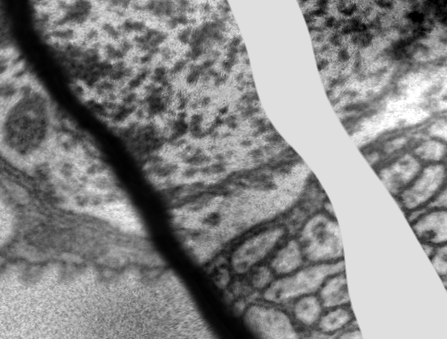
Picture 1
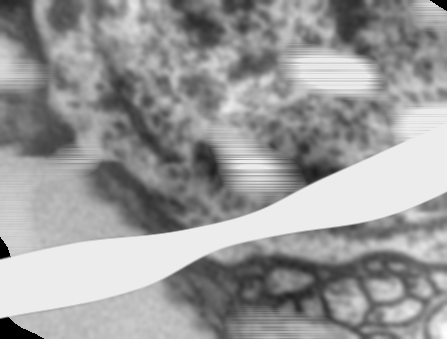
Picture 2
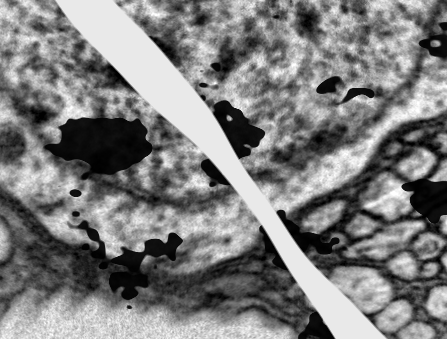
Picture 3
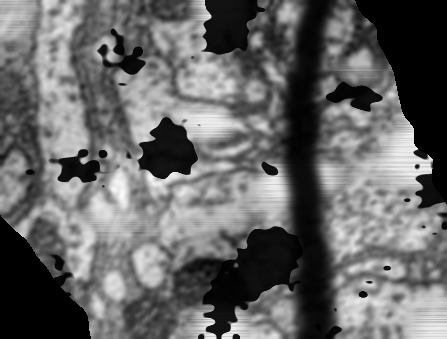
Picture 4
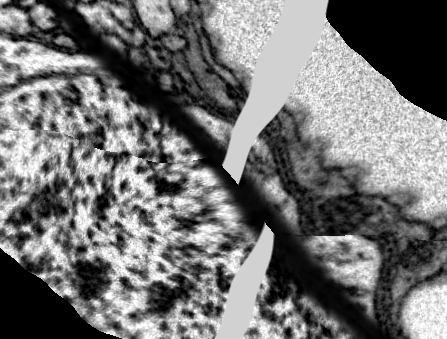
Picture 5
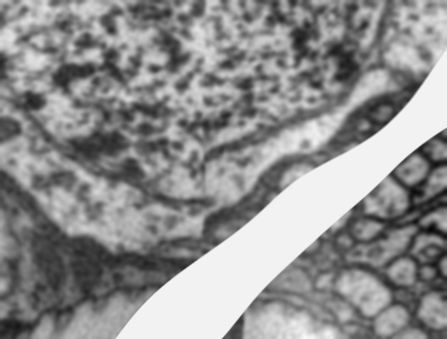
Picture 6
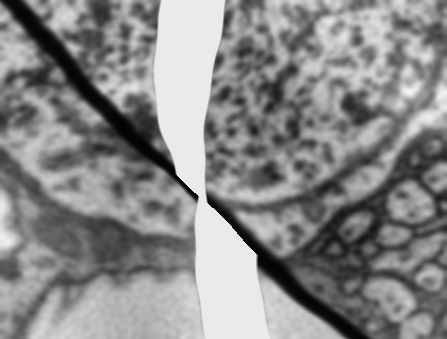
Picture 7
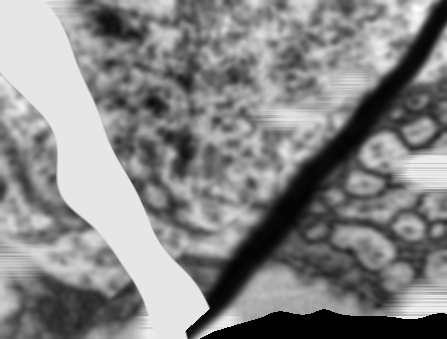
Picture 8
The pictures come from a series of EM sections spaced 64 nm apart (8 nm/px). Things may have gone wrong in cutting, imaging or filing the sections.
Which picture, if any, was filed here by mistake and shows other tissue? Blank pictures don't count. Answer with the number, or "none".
4

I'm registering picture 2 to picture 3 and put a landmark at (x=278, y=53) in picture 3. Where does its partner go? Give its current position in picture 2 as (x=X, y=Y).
(x=283, y=84)

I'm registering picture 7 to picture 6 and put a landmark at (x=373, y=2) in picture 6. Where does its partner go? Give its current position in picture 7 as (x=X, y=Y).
(x=426, y=43)

